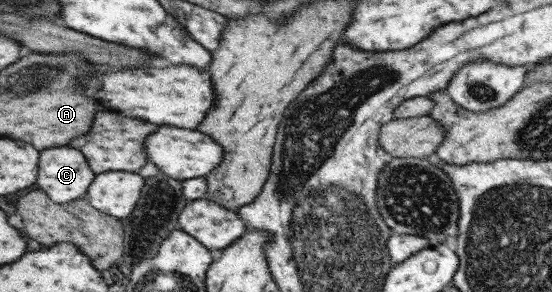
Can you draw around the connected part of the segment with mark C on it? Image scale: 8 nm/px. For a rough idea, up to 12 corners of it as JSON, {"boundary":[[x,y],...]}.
{"boundary":[[71,146],[43,150],[39,182],[53,202],[83,198],[93,178]]}

